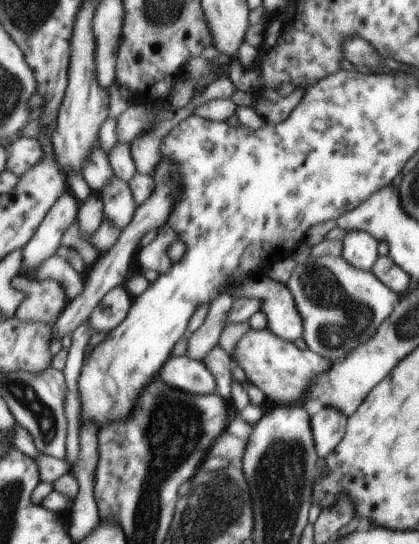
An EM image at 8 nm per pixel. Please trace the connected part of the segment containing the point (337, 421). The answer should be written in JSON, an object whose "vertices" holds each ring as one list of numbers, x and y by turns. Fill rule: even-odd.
{"vertices":[[322,408,310,417,315,451,324,458,345,436,346,418,333,408]]}

